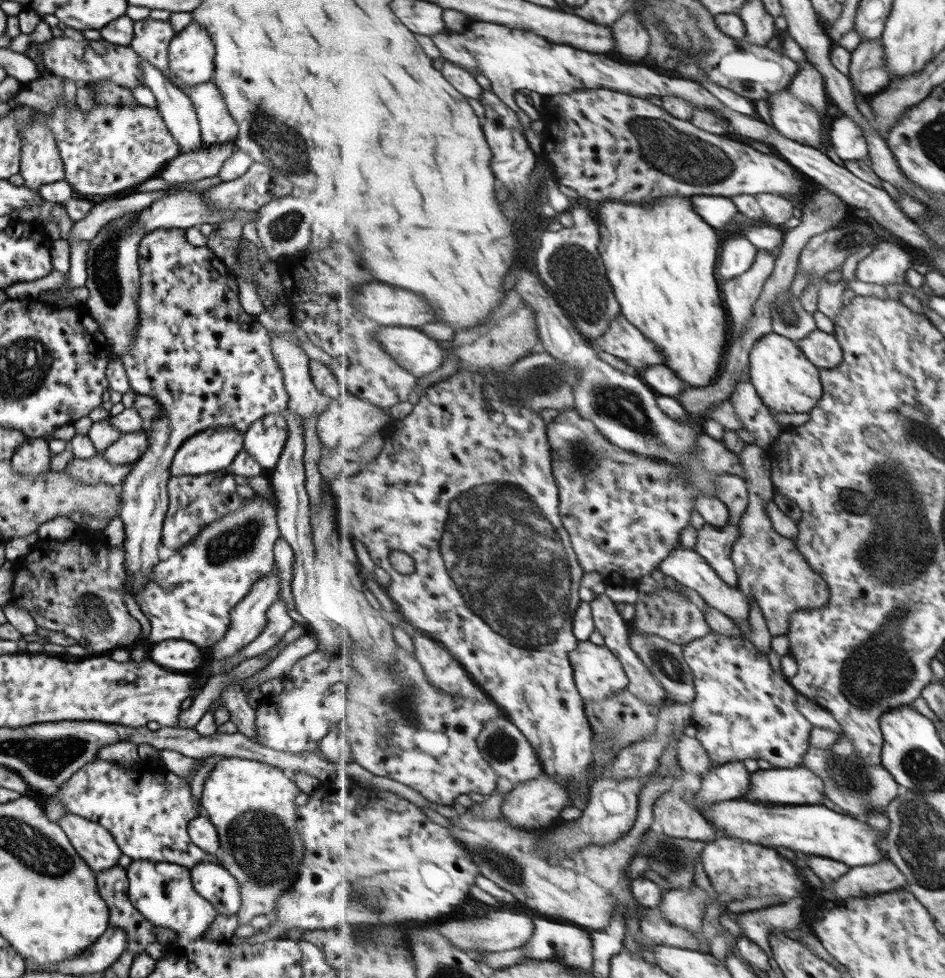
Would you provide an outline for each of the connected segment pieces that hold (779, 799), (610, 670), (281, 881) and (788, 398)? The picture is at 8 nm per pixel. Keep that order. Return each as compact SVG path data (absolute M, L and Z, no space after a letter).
M803 766L793 768L775 767L774 769L757 769L752 773L752 789L742 796L747 802L771 804L773 806L823 805L826 798L826 782L810 768Z
M579 641L579 646L570 652L570 661L575 666L574 677L587 703L604 701L629 686L623 664L605 644Z
M223 757L217 761L204 779L200 798L201 810L217 833L219 848L215 855L220 856L221 866L237 879L240 886L240 907L235 915L241 925L249 922L253 916L271 915L276 898L290 889L296 879L303 850L294 821L296 808L293 798L298 792L296 784L284 774L283 768L235 757Z
M771 332L754 344L750 354L750 377L759 396L770 408L786 413L808 413L818 406L824 395L821 369L807 358L798 343Z

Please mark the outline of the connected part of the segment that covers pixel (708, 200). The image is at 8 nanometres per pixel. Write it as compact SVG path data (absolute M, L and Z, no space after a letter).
M695 195L690 199L698 213L717 230L724 228L741 213L731 197Z

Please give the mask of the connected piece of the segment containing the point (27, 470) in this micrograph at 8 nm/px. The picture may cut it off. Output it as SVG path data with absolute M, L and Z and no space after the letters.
M29 437L26 443L14 450L10 463L14 471L27 476L37 476L49 468L50 450L45 438Z

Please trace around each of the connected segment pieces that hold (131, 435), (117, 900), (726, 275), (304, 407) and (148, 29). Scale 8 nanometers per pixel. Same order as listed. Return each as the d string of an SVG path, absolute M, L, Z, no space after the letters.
M141 429L122 433L122 435L99 455L106 458L111 464L131 465L142 455L148 446L148 434Z
M117 864L94 873L94 879L97 892L108 908L108 924L125 931L126 950L133 958L145 953L145 946L156 942L153 931L156 926L145 920L128 899L125 868Z
M744 234L725 239L720 256L719 272L723 281L734 279L750 270L758 255L758 248Z
M269 333L271 352L282 372L284 389L288 394L287 411L300 416L302 426L307 419L317 418L318 414L329 404L331 398L321 394L314 386L308 371L310 356L290 341L292 335L287 333Z
M145 19L133 23L131 48L137 56L147 61L165 79L175 84L169 68L167 68L167 44L173 39L174 30L169 21Z

